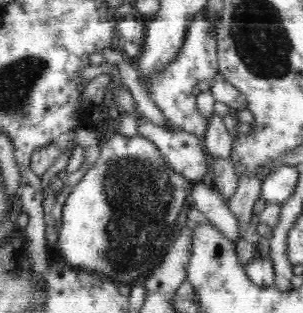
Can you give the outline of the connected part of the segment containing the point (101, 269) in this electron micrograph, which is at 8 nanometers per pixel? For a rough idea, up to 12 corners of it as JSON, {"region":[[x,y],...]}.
{"region":[[115,132],[68,191],[60,259],[132,287],[192,182]]}

